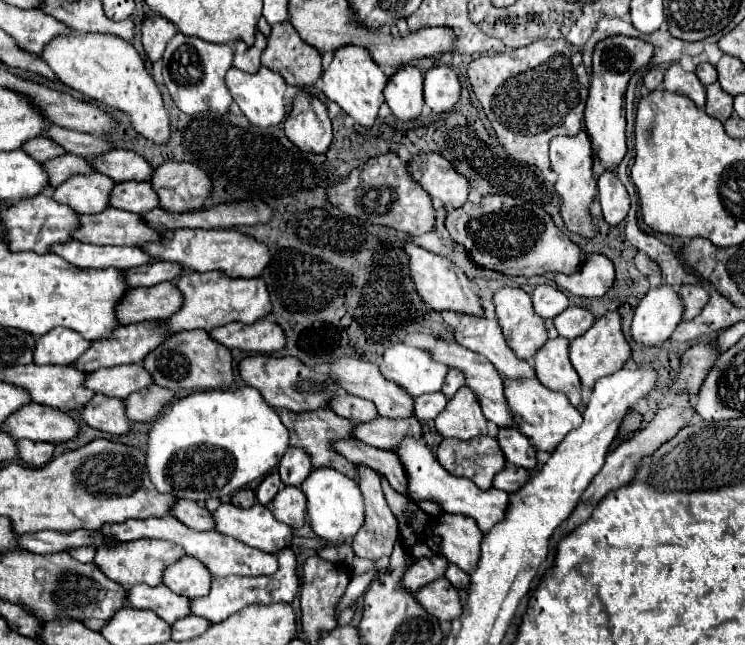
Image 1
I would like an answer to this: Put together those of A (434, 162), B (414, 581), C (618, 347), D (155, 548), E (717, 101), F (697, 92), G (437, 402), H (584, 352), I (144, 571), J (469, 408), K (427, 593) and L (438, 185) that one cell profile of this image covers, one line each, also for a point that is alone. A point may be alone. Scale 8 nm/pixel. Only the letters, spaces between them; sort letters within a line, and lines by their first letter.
A L
B
C H
D I
E
F
G
J
K

